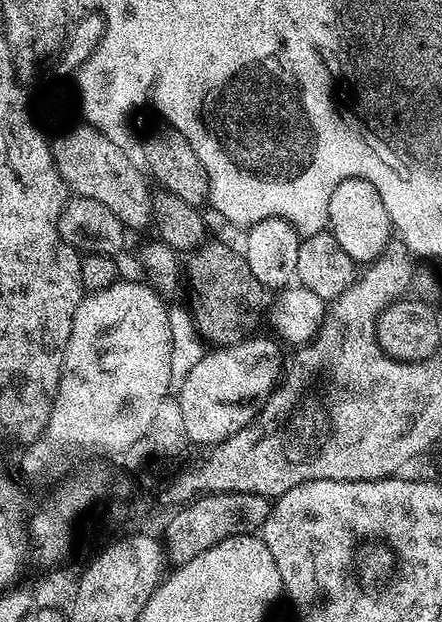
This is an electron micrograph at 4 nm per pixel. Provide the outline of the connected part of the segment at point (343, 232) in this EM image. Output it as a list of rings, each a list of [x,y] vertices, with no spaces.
[[[348,178],[336,184],[332,198],[328,201],[327,220],[329,233],[334,235],[336,244],[340,244],[344,252],[348,252],[348,256],[355,264],[373,262],[392,240],[388,208],[384,208],[380,193],[366,179]]]

